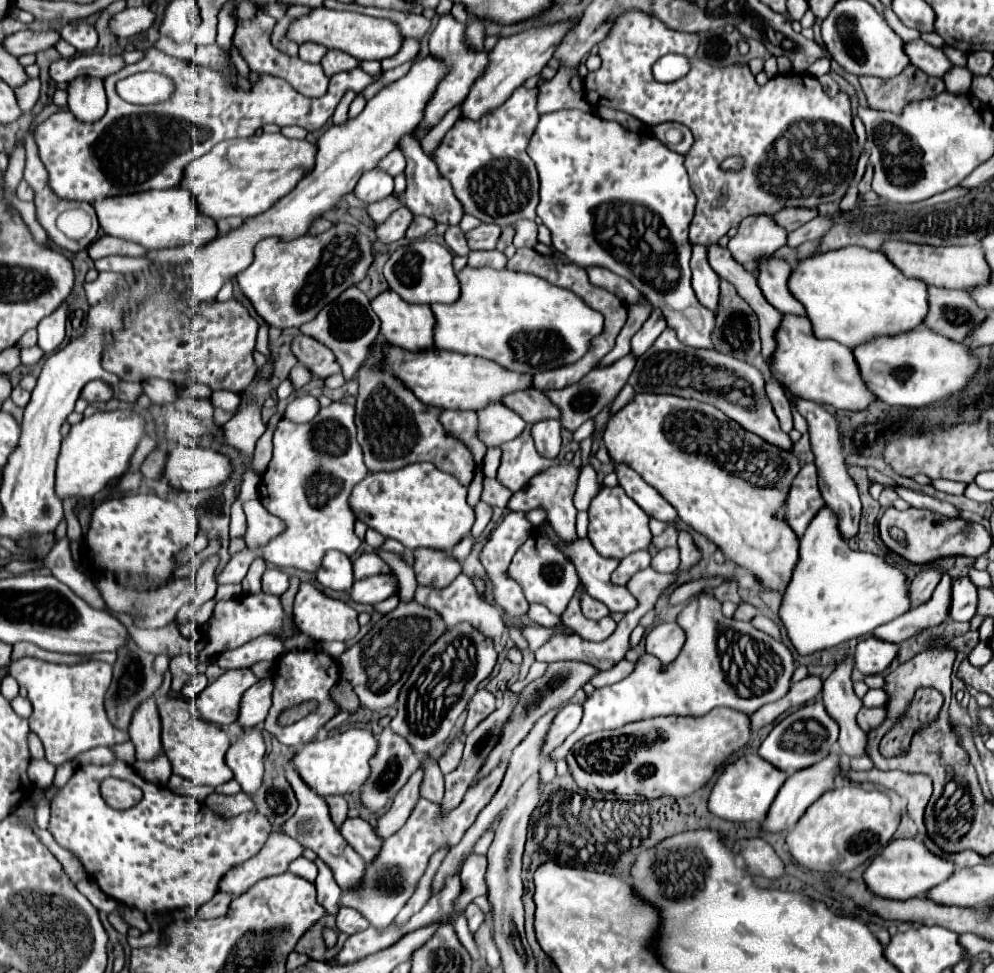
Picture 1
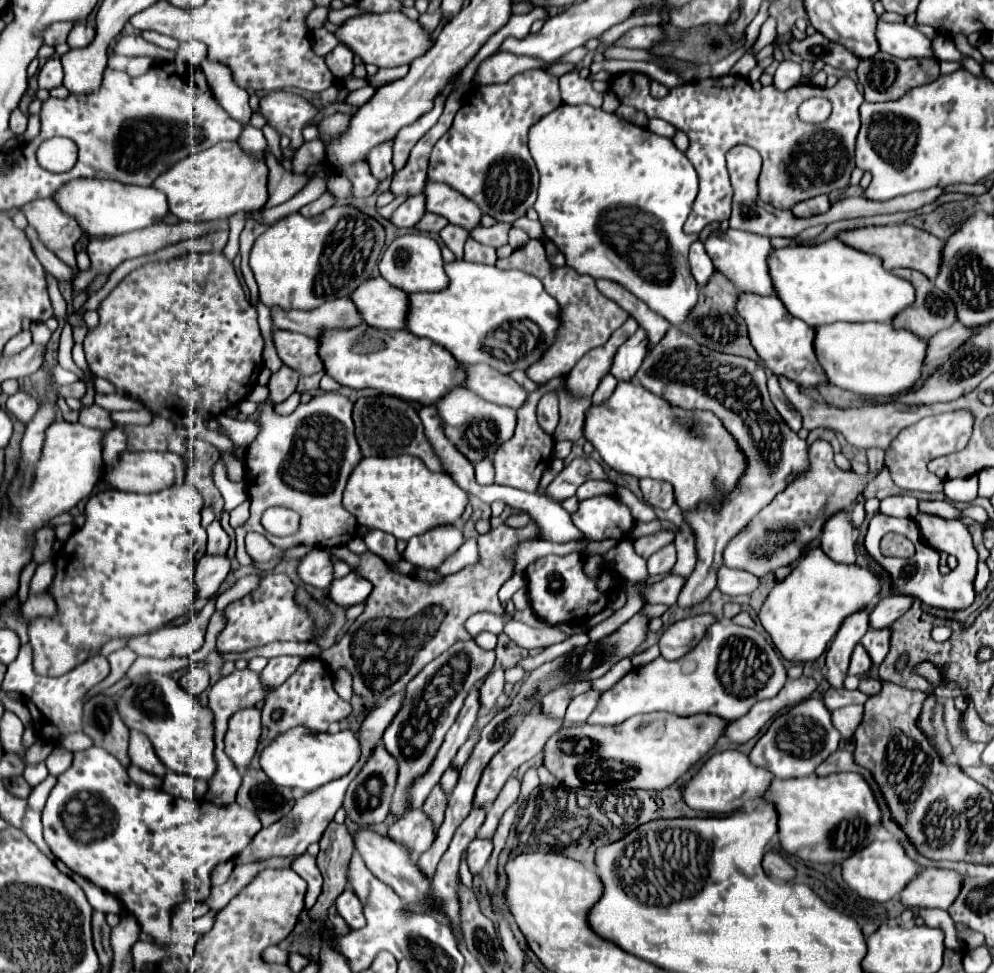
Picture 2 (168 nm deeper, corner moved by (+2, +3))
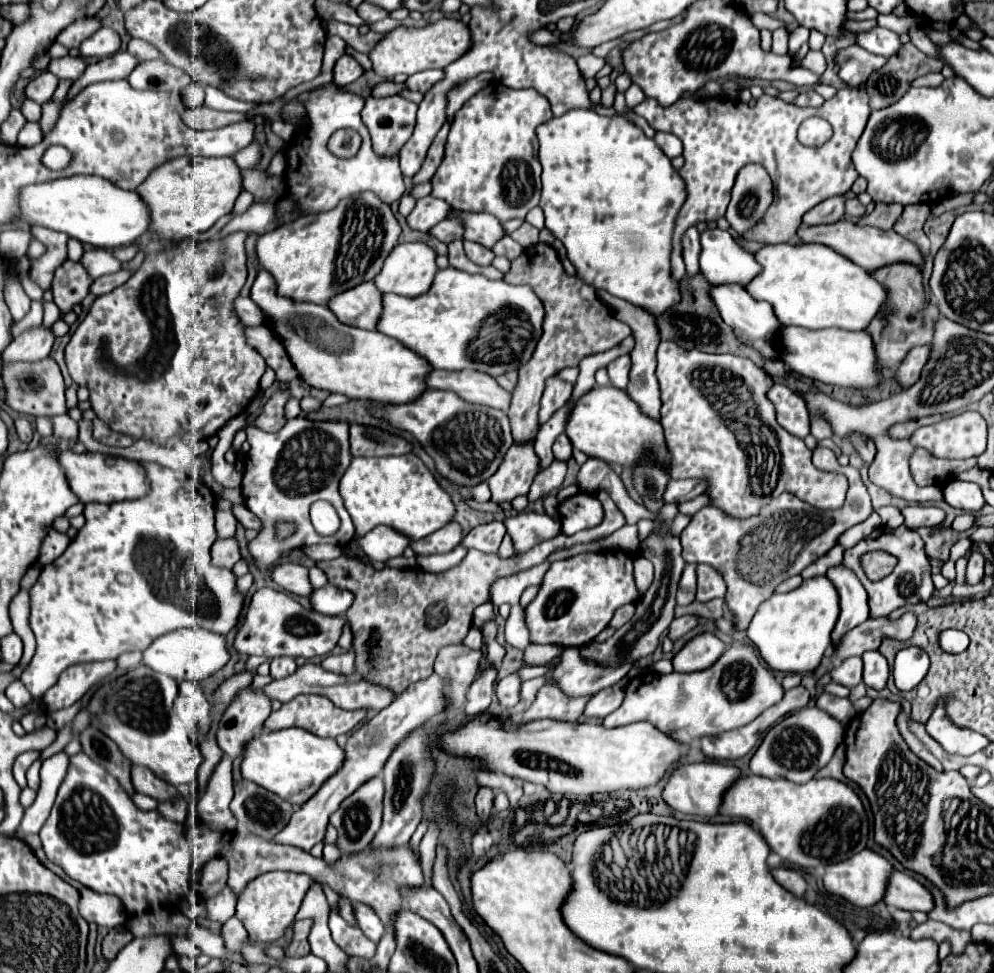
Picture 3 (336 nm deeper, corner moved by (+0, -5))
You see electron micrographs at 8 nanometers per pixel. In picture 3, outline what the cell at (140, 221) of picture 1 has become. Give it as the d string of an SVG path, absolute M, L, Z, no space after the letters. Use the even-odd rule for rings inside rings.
M70 176L26 186L20 194L20 220L64 232L82 244L112 250L132 244L148 230L150 210L136 192L120 190L100 176Z

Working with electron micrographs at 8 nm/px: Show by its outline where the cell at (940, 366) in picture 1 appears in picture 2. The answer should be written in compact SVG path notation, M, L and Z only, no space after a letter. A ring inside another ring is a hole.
M890 322L822 324L814 328L814 354L830 384L862 396L894 398L910 390L922 370L926 342L908 330L896 330Z

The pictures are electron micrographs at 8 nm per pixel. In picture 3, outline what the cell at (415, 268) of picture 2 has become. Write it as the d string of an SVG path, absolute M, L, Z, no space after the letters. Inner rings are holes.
M404 242L384 260L382 272L376 276L374 284L380 292L414 298L430 290L436 272L436 252L428 244Z

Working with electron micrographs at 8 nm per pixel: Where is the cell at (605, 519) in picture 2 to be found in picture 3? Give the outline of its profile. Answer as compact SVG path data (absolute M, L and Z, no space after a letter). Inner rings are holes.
M576 494L572 498L566 498L560 506L560 522L562 522L562 532L572 536L580 530L594 528L602 522L602 506L596 496L592 494Z

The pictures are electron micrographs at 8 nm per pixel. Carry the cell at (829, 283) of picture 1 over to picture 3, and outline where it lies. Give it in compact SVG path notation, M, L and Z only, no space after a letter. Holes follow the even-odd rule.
M774 244L758 250L754 256L762 266L762 274L758 274L746 290L756 300L770 302L778 320L786 326L866 330L890 298L890 292L886 292L870 272L822 244Z

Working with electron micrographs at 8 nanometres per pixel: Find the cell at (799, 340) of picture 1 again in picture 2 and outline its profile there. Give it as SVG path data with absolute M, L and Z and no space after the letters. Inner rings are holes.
M740 292L736 300L736 312L746 322L748 338L754 350L762 358L764 366L776 376L786 376L800 386L818 386L820 382L828 380L820 372L820 364L816 364L816 354L812 352L812 328L794 318L776 296Z

